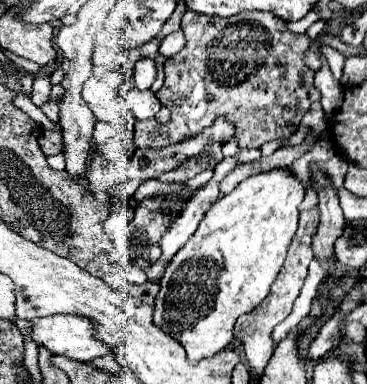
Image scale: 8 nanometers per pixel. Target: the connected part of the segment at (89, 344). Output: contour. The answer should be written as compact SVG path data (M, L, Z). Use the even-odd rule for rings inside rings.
M53 314L33 320L31 338L53 354L63 354L79 362L91 362L109 354L109 346L97 340L95 324L87 316Z

